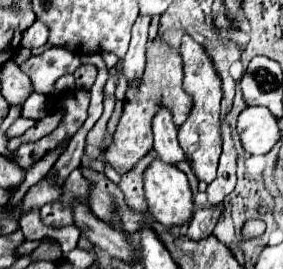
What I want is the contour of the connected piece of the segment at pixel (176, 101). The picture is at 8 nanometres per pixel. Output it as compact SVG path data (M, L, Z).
M163 38L153 40L153 44L147 46L147 68L143 70L143 80L135 88L127 88L123 114L119 118L117 130L113 134L111 146L103 154L103 162L113 166L119 174L129 172L147 152L153 148L153 134L151 134L151 120L159 108L167 108L175 120L175 126L181 128L181 124L187 120L191 112L191 96L181 86L183 82L183 64L181 54L167 46Z

